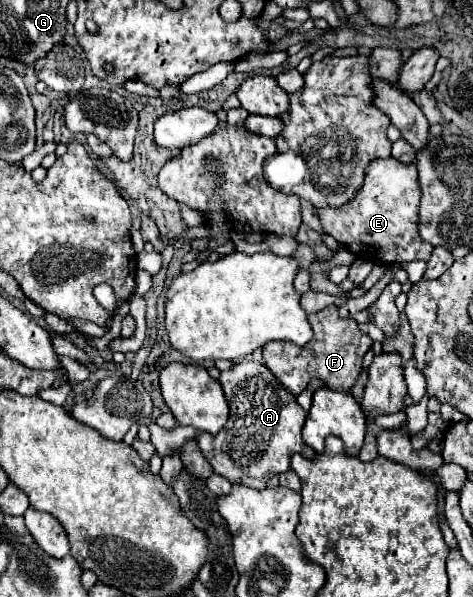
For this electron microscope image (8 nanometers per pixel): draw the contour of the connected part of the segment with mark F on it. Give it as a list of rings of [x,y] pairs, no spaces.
[[[335,305],[319,313],[311,313],[307,319],[313,329],[313,339],[303,347],[283,341],[269,341],[263,347],[263,363],[277,377],[277,381],[293,395],[299,395],[313,377],[323,381],[325,387],[333,391],[351,391],[361,373],[361,359],[371,349],[373,339],[359,329],[359,323],[355,319],[339,317]]]

